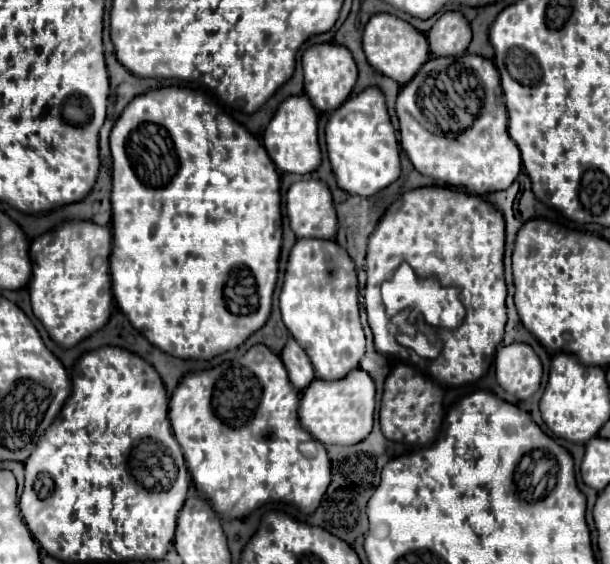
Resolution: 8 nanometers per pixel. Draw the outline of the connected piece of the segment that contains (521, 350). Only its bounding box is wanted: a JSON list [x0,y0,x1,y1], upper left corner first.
[496,343,542,401]

